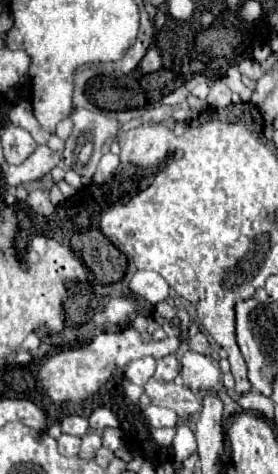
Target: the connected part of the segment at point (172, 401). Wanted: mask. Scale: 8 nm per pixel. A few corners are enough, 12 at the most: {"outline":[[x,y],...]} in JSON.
{"outline":[[150,378],[152,404],[184,420],[200,410],[200,398],[180,382]]}

